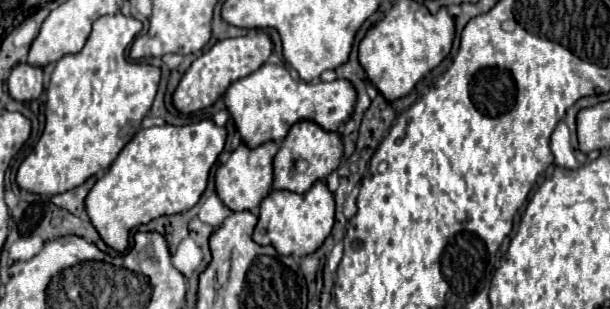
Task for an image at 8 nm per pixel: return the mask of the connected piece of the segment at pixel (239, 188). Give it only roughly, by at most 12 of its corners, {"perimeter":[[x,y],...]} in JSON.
{"perimeter":[[238,145],[214,175],[232,211],[252,211],[272,191],[278,145]]}

